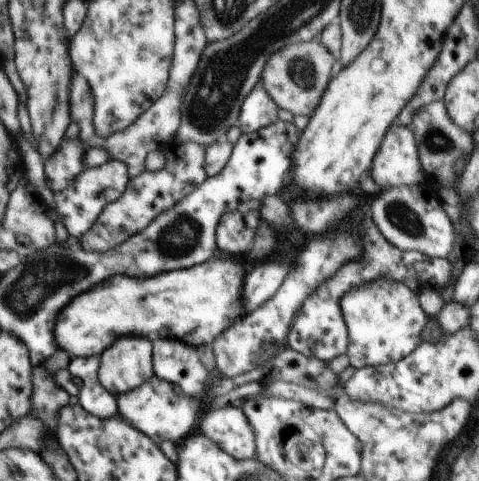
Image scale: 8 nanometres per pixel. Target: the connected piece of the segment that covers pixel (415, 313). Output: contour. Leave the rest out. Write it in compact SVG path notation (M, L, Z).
M377 277L375 281L347 291L339 302L347 325L349 345L347 357L355 368L387 365L407 357L421 342L428 316L418 294L401 281Z

